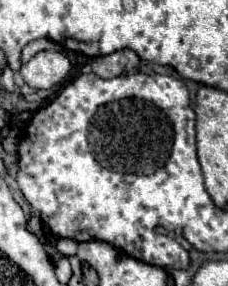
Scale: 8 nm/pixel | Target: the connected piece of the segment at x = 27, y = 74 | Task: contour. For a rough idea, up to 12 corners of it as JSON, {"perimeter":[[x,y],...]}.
{"perimeter":[[40,51],[20,75],[34,89],[64,81],[72,65],[66,55]]}

